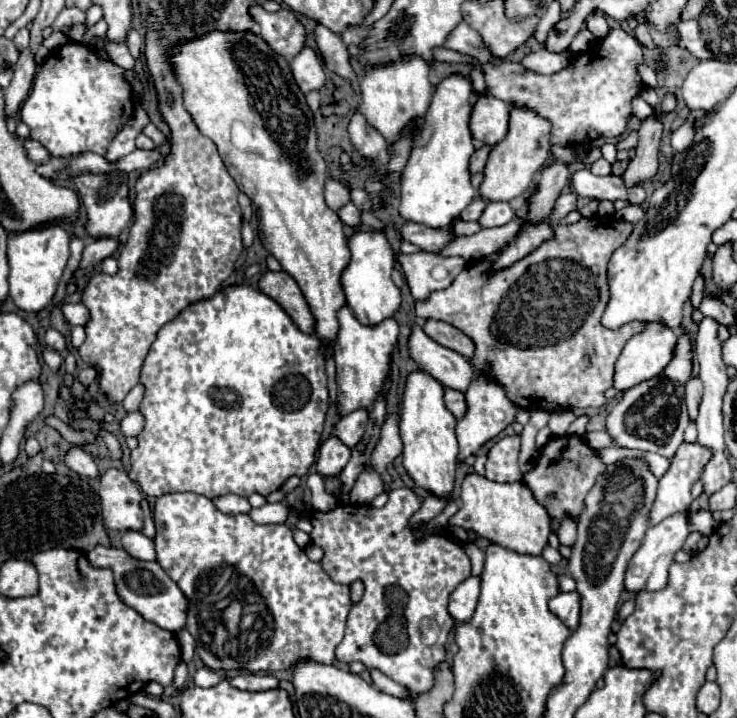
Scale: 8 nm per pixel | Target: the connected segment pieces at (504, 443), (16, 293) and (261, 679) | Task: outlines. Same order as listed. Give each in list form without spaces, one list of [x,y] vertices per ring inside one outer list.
[[[519,437],[501,439],[487,455],[485,477],[497,483],[521,481],[523,475],[517,465],[517,455],[519,455]]]
[[[53,225],[41,231],[11,233],[7,239],[7,259],[9,259],[9,289],[11,299],[17,309],[27,313],[39,313],[51,305],[59,279],[65,271],[69,259],[69,235],[61,225]]]
[[[245,673],[231,679],[231,685],[241,691],[269,691],[279,687],[279,679],[275,675],[259,675],[259,673]]]

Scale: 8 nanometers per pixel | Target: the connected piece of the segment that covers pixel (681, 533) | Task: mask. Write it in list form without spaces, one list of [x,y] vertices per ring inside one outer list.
[[[687,511],[685,513],[677,513],[677,515],[669,517],[669,519],[665,519],[663,523],[659,523],[655,527],[649,527],[647,533],[645,533],[641,549],[629,561],[629,567],[627,567],[627,573],[625,573],[625,589],[631,591],[631,593],[663,589],[663,585],[667,585],[669,567],[673,563],[673,557],[683,547],[683,541],[687,539],[687,535],[691,531],[699,531],[703,535],[711,535],[717,527],[719,527],[719,523],[711,517],[709,511],[701,511],[701,513],[693,515],[691,519],[689,519]]]

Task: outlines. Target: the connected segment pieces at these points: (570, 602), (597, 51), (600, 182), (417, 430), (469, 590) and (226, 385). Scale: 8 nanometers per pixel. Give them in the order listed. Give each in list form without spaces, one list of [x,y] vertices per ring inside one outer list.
[[[557,593],[549,601],[549,611],[575,631],[579,625],[579,593]]]
[[[459,23],[447,35],[445,47],[467,53],[485,65],[485,85],[493,97],[507,105],[515,101],[547,119],[551,123],[551,145],[573,147],[599,137],[621,135],[631,117],[631,99],[641,93],[641,77],[637,73],[637,65],[643,63],[641,45],[633,35],[621,29],[609,31],[605,39],[599,39],[589,51],[577,55],[569,67],[553,75],[539,75],[519,63],[495,59],[481,35],[467,23]]]
[[[581,169],[573,175],[573,189],[579,197],[587,199],[607,199],[607,201],[627,201],[631,205],[643,205],[647,199],[641,185],[627,187],[623,177],[619,175],[607,175],[597,177],[589,169]]]
[[[415,371],[407,379],[401,405],[401,439],[403,439],[403,467],[413,483],[437,499],[451,499],[455,489],[457,467],[457,437],[453,413],[443,403],[445,387],[423,371]]]
[[[471,575],[451,593],[449,613],[455,619],[455,625],[461,625],[473,617],[477,599],[479,599],[479,591],[481,591],[481,577]]]
[[[249,285],[227,287],[207,301],[189,305],[181,315],[177,315],[171,323],[167,323],[159,331],[159,335],[157,335],[155,343],[151,345],[151,351],[143,363],[141,383],[145,385],[145,397],[143,397],[139,409],[145,417],[145,429],[137,437],[139,447],[131,451],[129,477],[141,485],[141,491],[147,497],[161,497],[161,495],[177,493],[177,491],[191,491],[191,493],[205,495],[205,497],[219,497],[219,495],[227,495],[227,493],[235,493],[241,497],[249,497],[251,493],[269,495],[269,493],[281,489],[281,485],[289,477],[293,477],[293,475],[303,477],[315,461],[315,451],[319,447],[319,441],[323,435],[323,425],[325,425],[325,415],[327,415],[327,375],[325,375],[323,345],[317,337],[301,333],[277,301],[273,301],[271,297],[267,297],[265,293],[261,293],[257,289],[251,289]]]

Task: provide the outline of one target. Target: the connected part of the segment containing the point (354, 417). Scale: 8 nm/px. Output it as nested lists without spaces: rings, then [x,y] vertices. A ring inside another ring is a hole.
[[[359,409],[351,415],[345,415],[331,429],[331,437],[339,437],[339,441],[343,441],[343,445],[353,449],[361,441],[361,437],[365,435],[367,421],[369,421],[369,413],[365,409]]]

